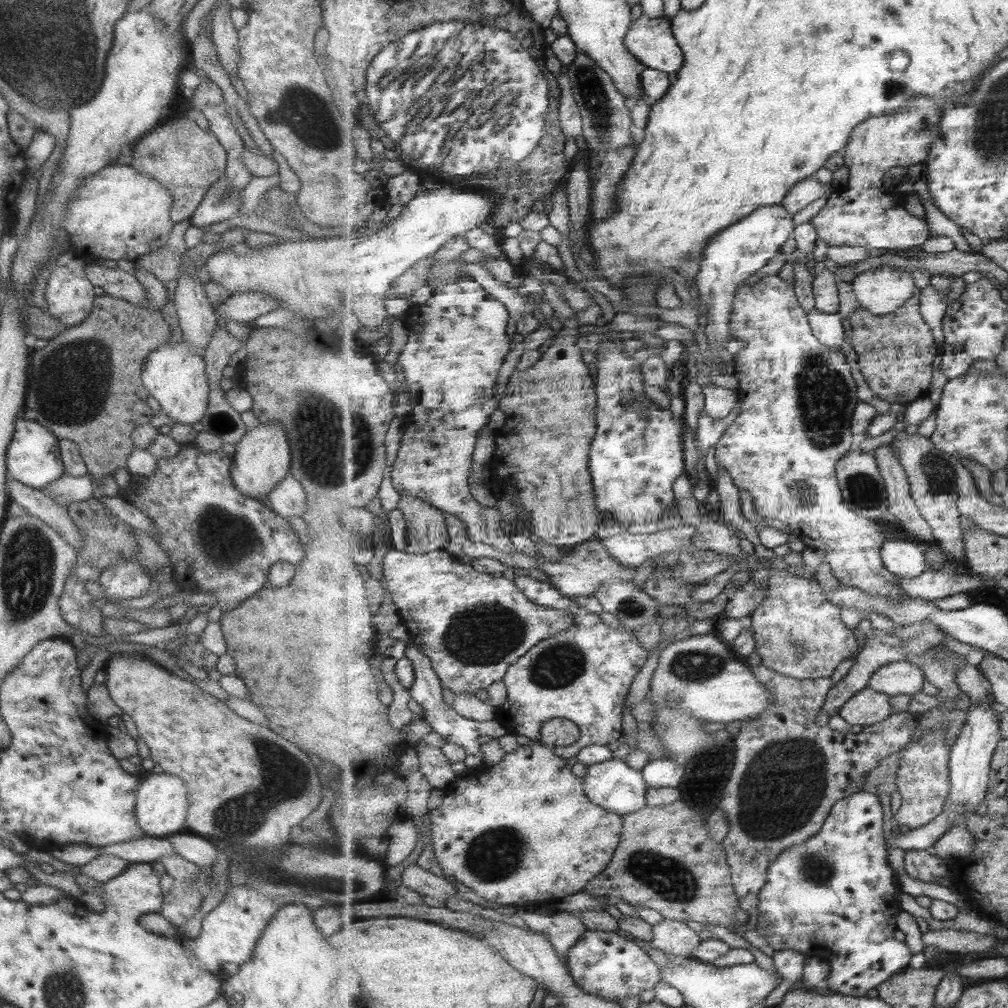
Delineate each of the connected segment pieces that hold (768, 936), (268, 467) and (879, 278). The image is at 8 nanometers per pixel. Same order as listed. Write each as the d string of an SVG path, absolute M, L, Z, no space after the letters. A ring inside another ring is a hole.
M865 791L857 792L853 796L847 796L847 798L839 800L835 804L822 831L815 836L811 836L805 842L785 850L770 866L767 884L762 888L759 896L760 912L763 912L763 918L765 918L767 927L765 929L758 928L758 930L765 936L766 941L775 951L799 950L799 952L806 954L807 959L819 957L822 961L827 962L831 966L831 974L827 978L827 991L847 996L865 996L869 989L877 989L879 984L889 980L897 970L910 966L909 962L911 962L911 955L913 955L911 947L905 941L895 940L893 935L895 930L898 929L898 918L903 911L897 900L897 894L900 892L899 879L896 877L895 872L893 872L893 868L889 866L889 850L887 850L887 838L885 837L885 818L883 818L883 806L881 806L879 795Z
M279 421L267 424L259 423L259 425L246 430L234 445L229 476L232 486L239 489L239 493L261 500L263 495L269 494L269 491L288 474L291 455L287 437L283 432L283 423L279 423Z
M887 266L863 272L852 286L862 308L875 314L898 311L919 292L909 272Z

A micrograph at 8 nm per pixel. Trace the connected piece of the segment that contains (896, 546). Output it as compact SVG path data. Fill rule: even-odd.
M890 538L883 542L881 552L885 567L896 577L917 578L929 569L923 548L911 541Z

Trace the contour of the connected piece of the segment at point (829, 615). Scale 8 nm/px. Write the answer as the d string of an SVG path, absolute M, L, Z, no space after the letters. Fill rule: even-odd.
M777 572L768 582L769 594L751 616L756 652L763 665L797 680L823 679L843 660L860 653L855 632L841 621L841 607L833 604L817 579Z

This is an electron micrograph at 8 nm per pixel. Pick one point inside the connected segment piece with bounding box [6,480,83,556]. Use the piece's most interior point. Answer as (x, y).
(34, 501)

